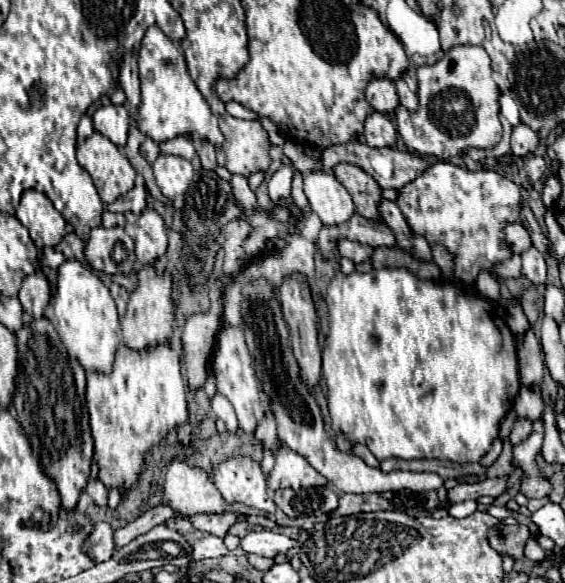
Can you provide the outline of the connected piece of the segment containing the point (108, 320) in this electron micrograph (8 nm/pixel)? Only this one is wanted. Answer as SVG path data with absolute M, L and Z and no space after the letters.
M67 260L59 266L53 314L55 330L67 346L71 358L77 358L87 372L111 372L115 350L121 342L117 308L109 294L109 288L77 260Z

